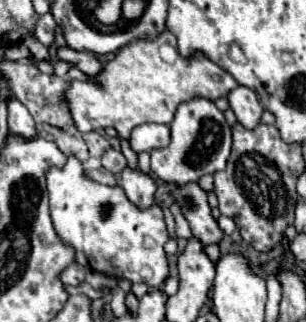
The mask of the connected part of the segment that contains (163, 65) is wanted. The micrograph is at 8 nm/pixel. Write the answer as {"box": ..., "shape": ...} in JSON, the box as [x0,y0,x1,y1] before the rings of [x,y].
{"box":[65,31,237,139],"shape":[[[163,31],[155,39],[149,39],[149,37],[137,39],[135,43],[123,47],[111,61],[107,61],[103,67],[103,73],[93,77],[93,81],[71,81],[69,89],[65,91],[65,99],[69,103],[75,127],[85,133],[85,131],[99,131],[99,129],[105,129],[105,125],[111,125],[117,129],[119,137],[129,139],[131,129],[141,123],[169,125],[175,117],[177,107],[185,101],[191,101],[195,97],[205,97],[209,101],[217,101],[221,97],[227,97],[229,91],[233,91],[237,87],[237,81],[227,71],[219,69],[213,61],[209,61],[203,53],[197,53],[191,59],[185,59],[179,53],[175,53],[175,55],[171,55],[171,61],[169,61],[163,57],[163,49],[167,49],[167,47],[169,47],[169,53],[171,53],[171,49],[177,51],[177,41],[169,31]]]}

